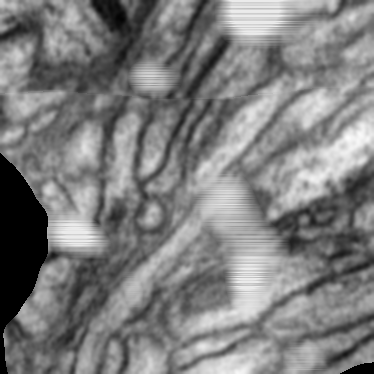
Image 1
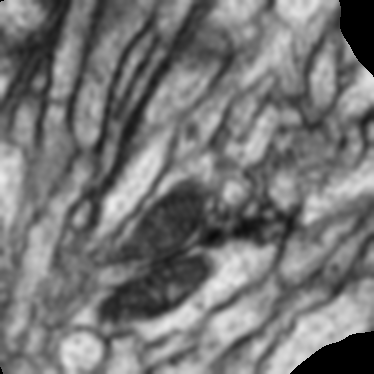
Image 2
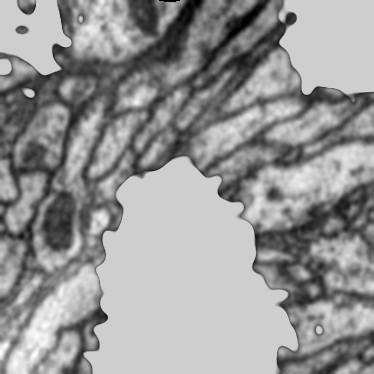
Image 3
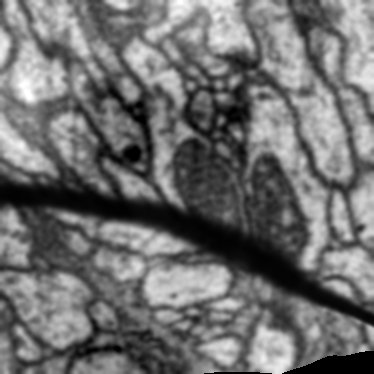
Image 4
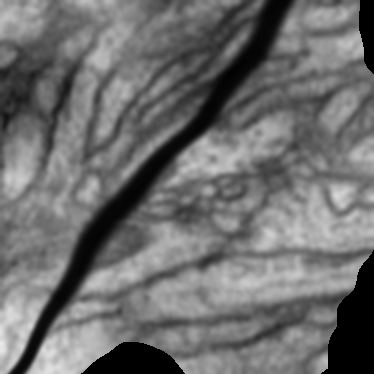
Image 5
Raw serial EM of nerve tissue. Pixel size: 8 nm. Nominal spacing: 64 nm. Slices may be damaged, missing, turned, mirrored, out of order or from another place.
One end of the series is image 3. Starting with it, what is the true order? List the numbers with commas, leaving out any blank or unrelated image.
3, 1, 5, 4, 2

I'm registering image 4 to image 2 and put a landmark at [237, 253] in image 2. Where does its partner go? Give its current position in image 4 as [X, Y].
[263, 130]

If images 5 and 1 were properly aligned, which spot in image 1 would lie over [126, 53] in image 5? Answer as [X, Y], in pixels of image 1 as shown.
[115, 87]

